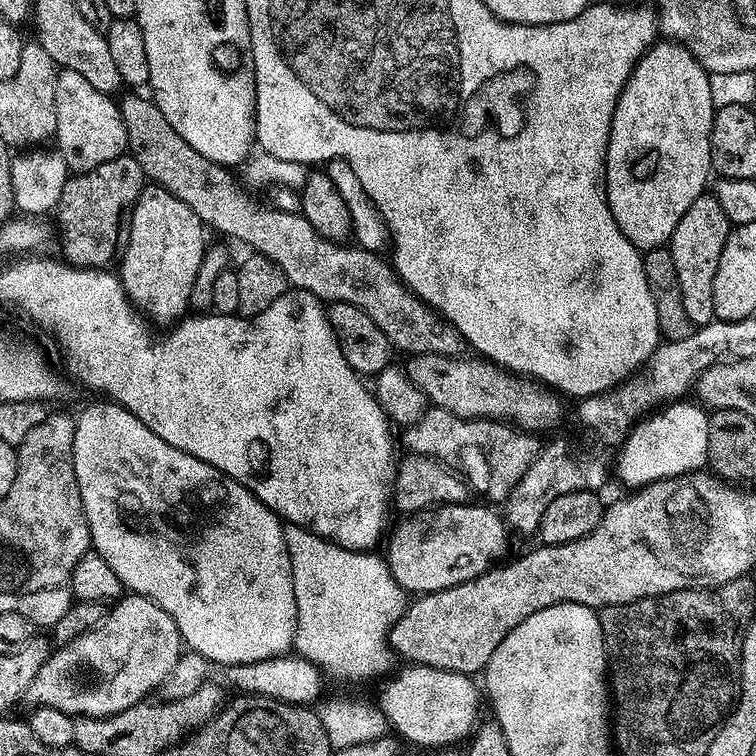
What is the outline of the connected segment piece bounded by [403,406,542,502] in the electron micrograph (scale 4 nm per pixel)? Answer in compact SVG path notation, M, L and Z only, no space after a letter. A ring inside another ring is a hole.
M435 406L429 407L418 423L407 425L403 432L409 453L433 456L441 464L453 470L459 469L473 493L481 492L486 499L497 502L507 500L526 470L530 470L542 447L541 441L536 441L539 439L507 423L499 420L467 420L464 416L455 416L445 408Z

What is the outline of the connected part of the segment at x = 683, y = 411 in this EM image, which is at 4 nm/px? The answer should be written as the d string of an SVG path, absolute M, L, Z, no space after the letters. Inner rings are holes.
M668 406L663 409L664 420L652 420L656 418L645 418L635 425L631 429L630 435L627 440L624 441L622 447L619 449L620 457L615 457L614 460L614 472L620 475L620 480L624 484L629 484L627 487L629 489L635 490L637 488L643 488L645 484L653 484L659 480L665 480L671 476L681 476L687 472L699 472L701 469L708 464L708 417L709 413L705 411L703 407L697 406L698 408L676 408L680 406Z

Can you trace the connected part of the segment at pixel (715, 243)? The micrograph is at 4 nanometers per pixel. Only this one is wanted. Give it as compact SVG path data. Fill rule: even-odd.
M700 196L682 214L682 222L674 226L670 241L674 270L678 270L678 290L682 290L682 306L693 326L711 324L716 319L714 310L714 274L718 274L718 258L726 246L730 225L722 206L718 206L715 196Z

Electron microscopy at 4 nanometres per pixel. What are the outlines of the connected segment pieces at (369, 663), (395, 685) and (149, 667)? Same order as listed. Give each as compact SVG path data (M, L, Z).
M285 523L284 537L294 578L295 651L316 665L325 677L333 676L336 680L349 680L356 684L359 680L372 680L382 675L394 659L390 647L391 630L406 607L406 593L390 574L387 559L383 555L372 556L376 554L371 551L351 552L297 524Z
M425 664L404 666L384 688L378 706L387 723L412 744L439 750L459 745L471 737L480 716L482 692L467 672L442 670Z
M128 594L111 605L110 611L97 627L87 629L73 640L61 643L58 648L60 649L53 656L49 655L45 659L34 682L30 682L26 691L29 705L54 706L54 710L62 710L73 718L107 718L133 708L147 697L144 696L147 692L154 692L163 684L165 678L176 669L176 663L182 654L182 641L178 626L174 626L174 618L170 618L166 610L162 610L145 596Z

